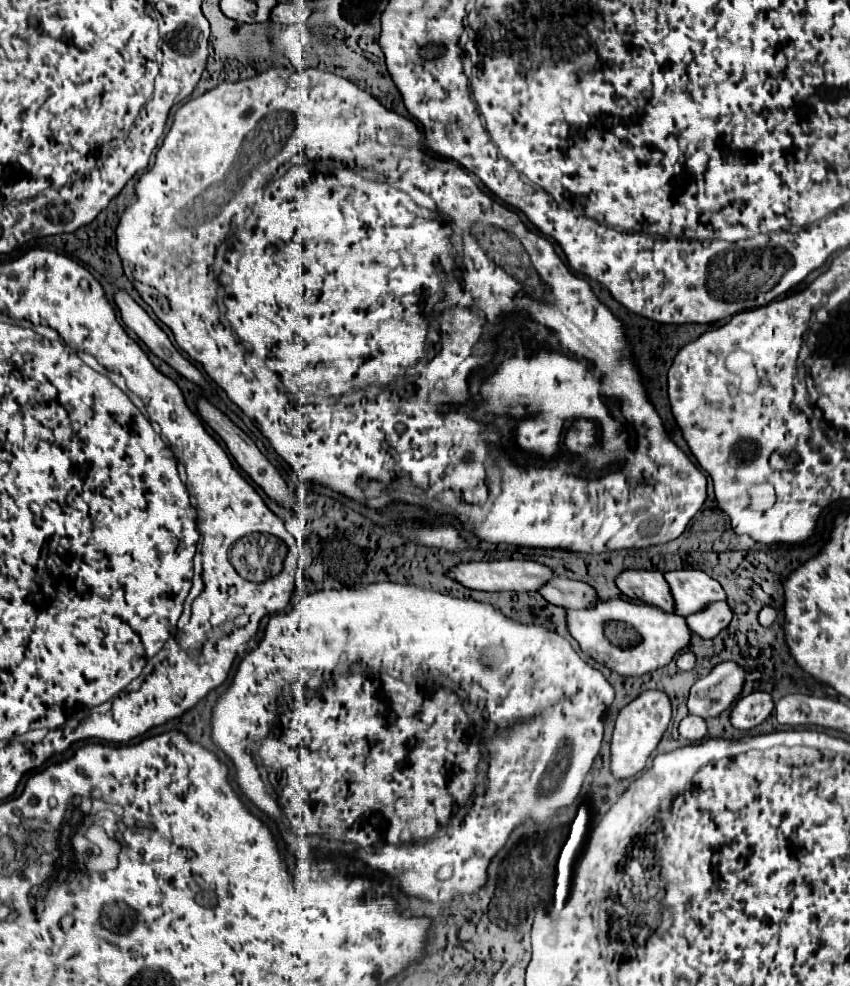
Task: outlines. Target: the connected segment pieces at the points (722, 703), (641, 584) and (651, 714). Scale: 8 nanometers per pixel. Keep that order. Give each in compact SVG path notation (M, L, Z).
M721 662L711 674L697 680L689 692L689 714L709 718L731 708L745 682L745 668L737 662Z
M625 570L617 578L617 586L629 598L637 598L637 600L657 606L665 612L673 612L673 594L669 590L667 580L663 578L663 572Z
M645 690L633 702L619 710L613 740L611 740L611 772L617 778L629 778L639 774L645 768L649 754L659 744L663 732L671 720L671 702L669 696L661 690Z

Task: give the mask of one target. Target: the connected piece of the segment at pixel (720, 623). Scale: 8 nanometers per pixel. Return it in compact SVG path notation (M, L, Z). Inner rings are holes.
M713 602L705 610L689 614L689 628L701 638L715 638L723 628L729 626L733 612L727 602Z

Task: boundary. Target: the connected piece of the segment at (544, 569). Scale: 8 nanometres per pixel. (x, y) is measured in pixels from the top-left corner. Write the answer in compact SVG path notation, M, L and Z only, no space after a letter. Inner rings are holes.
M495 560L495 562L467 562L467 564L459 564L457 568L453 568L449 572L449 576L455 578L457 582L461 582L467 588L473 588L473 590L487 590L487 592L497 592L497 590L535 592L535 590L543 588L555 576L555 572L549 566L539 564L535 560Z

